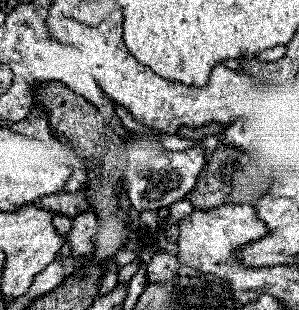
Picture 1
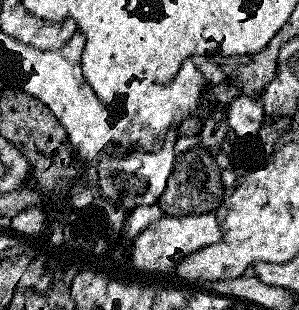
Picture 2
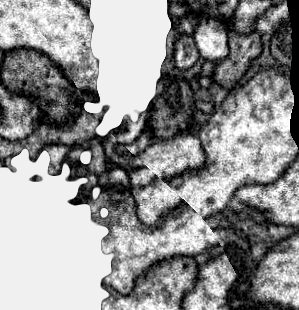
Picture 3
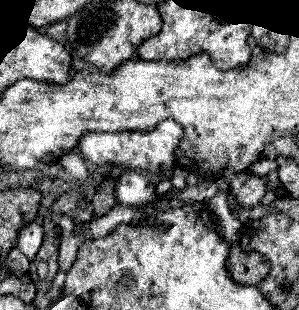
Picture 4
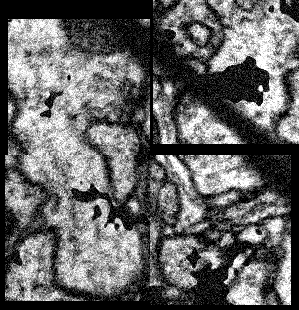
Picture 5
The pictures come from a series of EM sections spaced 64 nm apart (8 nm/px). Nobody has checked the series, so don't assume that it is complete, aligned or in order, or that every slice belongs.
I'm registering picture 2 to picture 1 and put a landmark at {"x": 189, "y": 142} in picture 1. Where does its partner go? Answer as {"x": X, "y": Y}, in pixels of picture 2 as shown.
{"x": 157, "y": 147}

